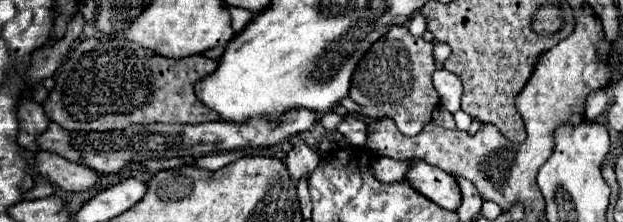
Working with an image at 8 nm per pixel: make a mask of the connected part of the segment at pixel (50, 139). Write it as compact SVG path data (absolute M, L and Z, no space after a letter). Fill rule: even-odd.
M53 122L47 126L47 132L45 134L37 136L37 146L41 150L49 150L49 152L61 154L63 158L67 158L71 162L79 162L79 152L75 152L69 146L69 132L63 130L61 126L53 124Z

